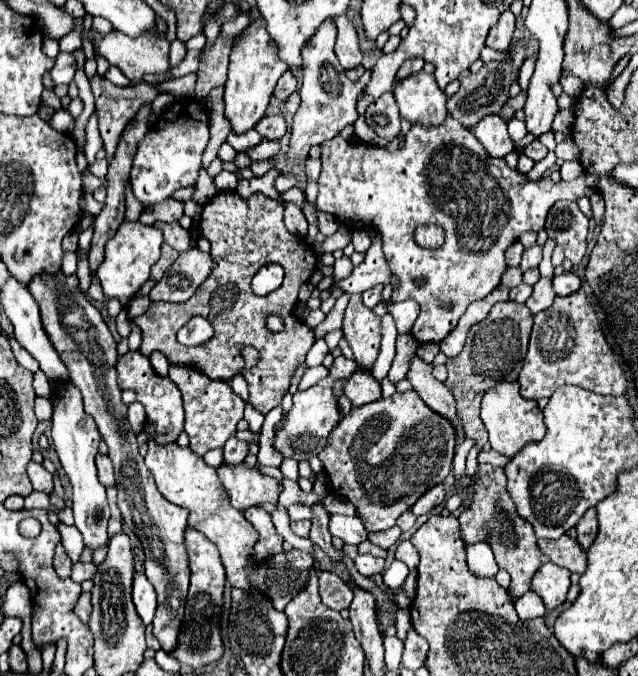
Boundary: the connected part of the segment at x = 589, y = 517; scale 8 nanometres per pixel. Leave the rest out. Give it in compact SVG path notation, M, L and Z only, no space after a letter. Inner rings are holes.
M588 508L588 512L582 516L582 520L576 524L576 540L578 544L586 550L594 538L596 538L596 532L598 532L598 516L596 516L596 508Z

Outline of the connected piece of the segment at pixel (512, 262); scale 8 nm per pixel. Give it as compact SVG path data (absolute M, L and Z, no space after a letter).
M514 242L514 244L506 250L506 262L508 262L508 266L518 266L522 252L524 252L522 244L520 244L520 242Z

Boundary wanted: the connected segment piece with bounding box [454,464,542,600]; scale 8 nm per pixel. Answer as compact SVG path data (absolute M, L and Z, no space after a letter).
M478 464L478 474L472 478L464 474L460 480L456 480L456 494L462 498L462 504L466 498L470 498L468 508L460 514L460 536L470 546L476 542L486 542L494 550L496 562L502 570L506 570L512 576L512 584L508 588L512 600L518 600L530 590L530 580L534 572L542 564L542 552L538 548L532 524L528 520L520 518L516 512L516 506L506 490L506 474L502 468L496 468L492 464Z

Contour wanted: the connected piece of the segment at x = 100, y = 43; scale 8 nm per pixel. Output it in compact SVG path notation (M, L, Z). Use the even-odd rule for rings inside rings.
M112 30L108 36L94 40L94 32L90 32L90 40L94 44L96 54L104 56L112 66L118 66L132 82L142 82L146 74L168 74L170 72L169 51L170 42L166 38L154 38L154 36L126 36L116 30Z

